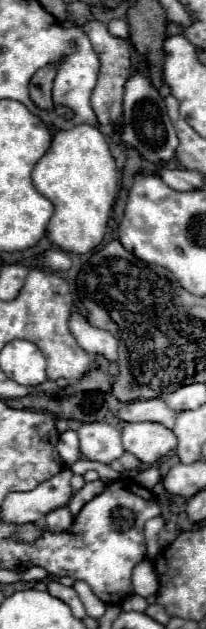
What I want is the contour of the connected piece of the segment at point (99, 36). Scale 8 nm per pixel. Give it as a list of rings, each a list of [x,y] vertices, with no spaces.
[[[90,20],[80,28],[86,32],[86,36],[90,38],[92,46],[100,58],[100,76],[98,76],[98,84],[92,92],[92,98],[90,98],[92,110],[100,124],[116,124],[122,116],[122,92],[124,92],[124,84],[128,80],[128,40],[112,36],[108,32],[106,24],[102,24],[98,20]]]

